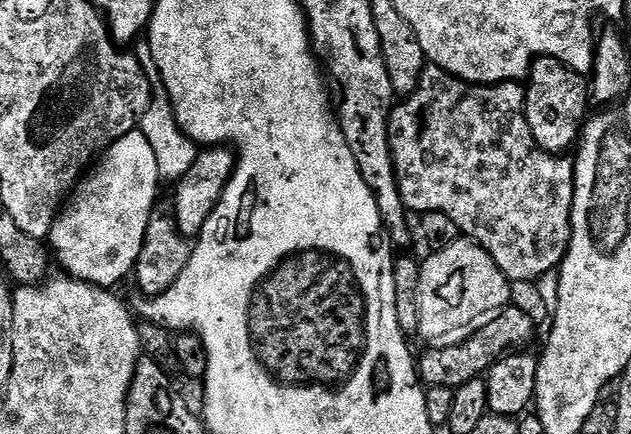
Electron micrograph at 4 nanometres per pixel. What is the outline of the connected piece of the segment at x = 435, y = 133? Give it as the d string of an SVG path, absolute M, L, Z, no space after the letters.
M428 67L425 68L418 88L411 96L393 106L388 121L388 137L391 139L392 157L395 159L396 181L399 183L399 194L402 195L405 208L412 213L418 212L418 215L426 213L450 215L450 219L460 225L461 234L481 245L513 283L519 281L536 283L547 272L559 270L564 256L568 254L568 244L572 238L572 204L576 190L576 166L573 158L571 156L552 158L546 150L540 149L539 143L536 142L539 141L537 134L530 131L528 116L524 113L525 96L525 86L514 81L504 81L500 85L474 85L471 82L461 81L444 69Z

